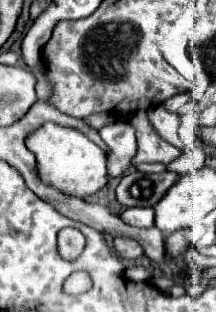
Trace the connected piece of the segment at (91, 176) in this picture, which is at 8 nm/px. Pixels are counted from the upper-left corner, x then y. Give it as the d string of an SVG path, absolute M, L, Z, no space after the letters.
M45 122L35 132L31 132L25 142L27 148L37 156L37 168L43 182L55 186L63 194L85 198L99 192L109 180L107 154L81 130L59 126L55 122Z

